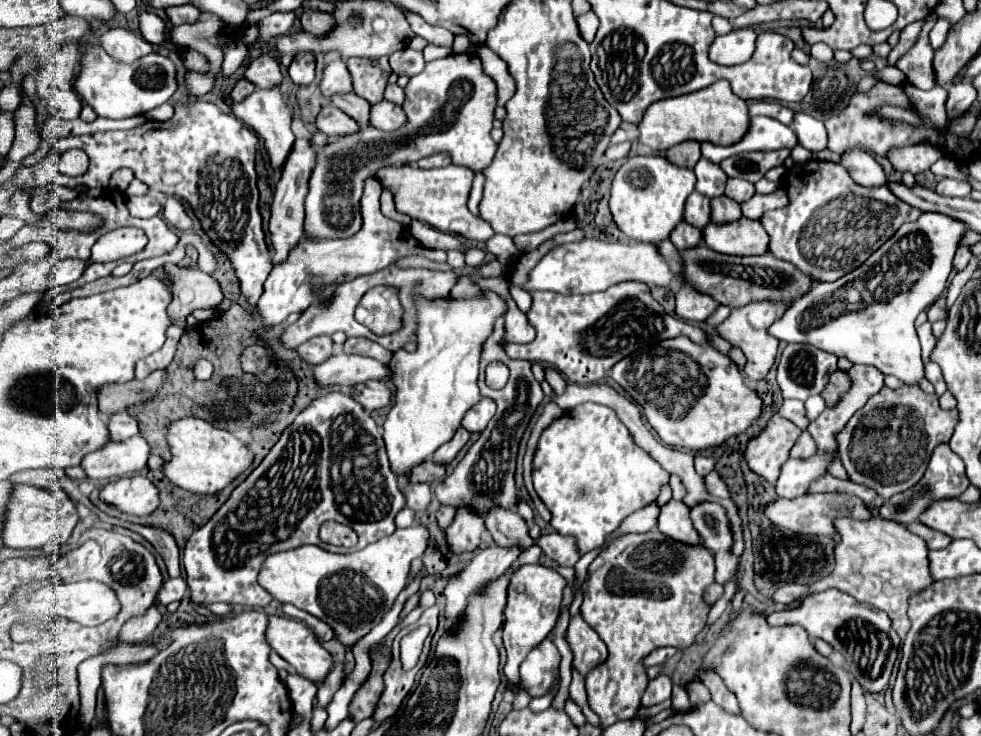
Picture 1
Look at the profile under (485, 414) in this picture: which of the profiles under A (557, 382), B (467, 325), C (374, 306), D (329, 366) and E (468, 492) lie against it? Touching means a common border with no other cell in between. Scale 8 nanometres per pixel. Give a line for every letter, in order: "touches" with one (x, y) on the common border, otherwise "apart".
A: apart
B: touches (469, 409)
C: apart
D: apart
E: touches (493, 414)

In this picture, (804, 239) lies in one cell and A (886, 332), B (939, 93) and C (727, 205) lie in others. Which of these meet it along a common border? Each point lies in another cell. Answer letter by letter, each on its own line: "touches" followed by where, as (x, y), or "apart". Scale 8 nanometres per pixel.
A: touches (867, 258)
B: apart
C: apart

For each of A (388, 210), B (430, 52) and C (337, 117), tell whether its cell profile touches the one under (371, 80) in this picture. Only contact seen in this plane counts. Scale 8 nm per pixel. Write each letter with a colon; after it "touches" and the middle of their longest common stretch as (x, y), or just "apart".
A: apart
B: apart
C: apart

